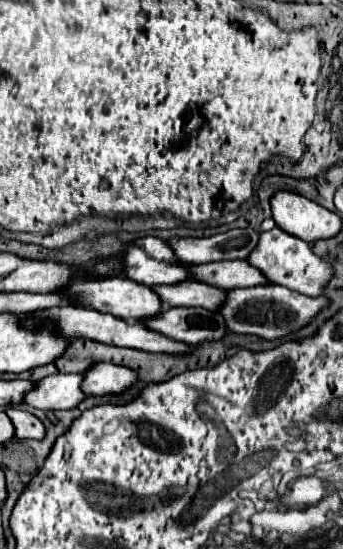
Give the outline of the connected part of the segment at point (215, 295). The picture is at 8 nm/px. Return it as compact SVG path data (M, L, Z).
M181 281L179 285L153 285L155 293L165 307L203 307L203 309L217 309L225 301L225 291L203 285L197 281Z

